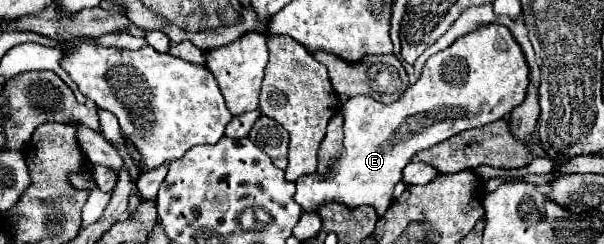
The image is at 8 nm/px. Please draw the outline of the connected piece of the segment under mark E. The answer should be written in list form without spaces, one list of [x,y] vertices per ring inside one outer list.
[[[499,23],[477,27],[475,31],[455,39],[453,45],[449,45],[447,49],[429,57],[417,83],[409,85],[409,89],[397,101],[385,105],[367,95],[351,97],[343,107],[343,115],[345,115],[343,155],[329,167],[325,175],[313,173],[313,175],[299,177],[295,181],[297,185],[295,201],[303,207],[303,211],[317,211],[319,205],[327,201],[341,201],[349,207],[373,205],[377,209],[378,216],[382,217],[389,207],[389,199],[395,183],[401,181],[401,169],[411,161],[411,157],[417,151],[429,149],[465,129],[481,127],[497,119],[503,119],[505,115],[511,113],[513,107],[521,105],[521,101],[525,99],[527,83],[529,83],[529,67],[511,31]]]

